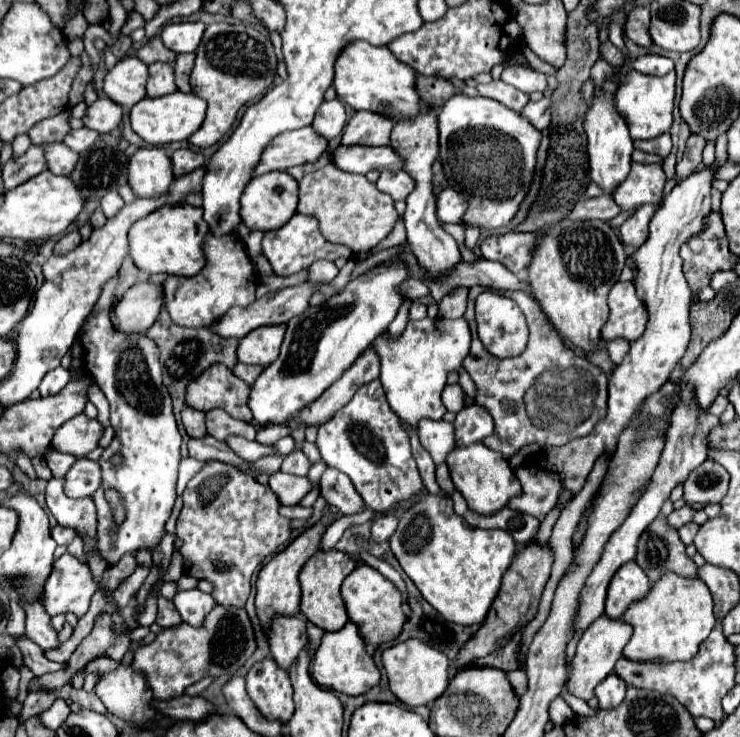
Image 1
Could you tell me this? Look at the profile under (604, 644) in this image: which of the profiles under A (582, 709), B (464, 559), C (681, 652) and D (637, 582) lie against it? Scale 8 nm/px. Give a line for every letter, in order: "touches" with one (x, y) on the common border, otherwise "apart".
A: touches (573, 694)
B: apart
C: touches (631, 633)
D: touches (611, 618)

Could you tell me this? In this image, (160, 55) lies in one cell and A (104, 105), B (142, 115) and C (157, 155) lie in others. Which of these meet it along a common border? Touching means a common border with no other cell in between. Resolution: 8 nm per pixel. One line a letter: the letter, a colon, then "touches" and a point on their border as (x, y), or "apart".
A: apart
B: apart
C: apart

